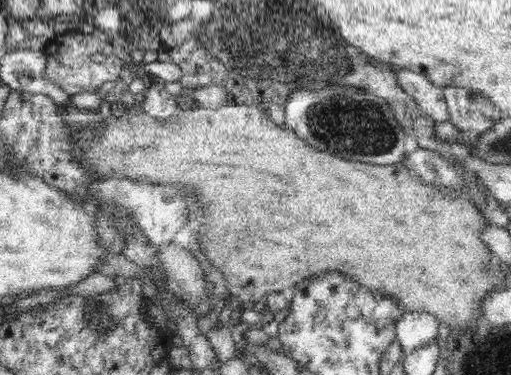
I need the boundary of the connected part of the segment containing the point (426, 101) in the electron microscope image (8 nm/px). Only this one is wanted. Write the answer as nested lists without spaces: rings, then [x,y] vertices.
[[[395,70],[396,83],[412,96],[423,114],[435,121],[446,121],[449,113],[443,96],[443,88],[435,86],[426,76],[410,70]]]

